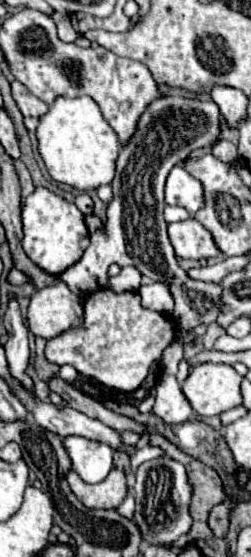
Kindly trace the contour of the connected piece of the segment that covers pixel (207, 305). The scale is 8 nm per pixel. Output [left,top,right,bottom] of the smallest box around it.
[58,96,222,328]

